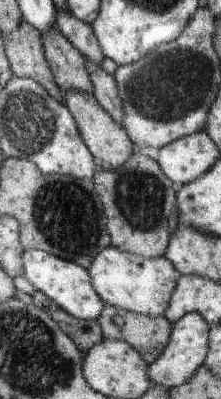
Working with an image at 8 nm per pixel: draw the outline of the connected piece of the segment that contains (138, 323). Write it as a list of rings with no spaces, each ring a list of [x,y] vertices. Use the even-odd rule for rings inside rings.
[[[105,304],[97,323],[104,338],[127,342],[146,364],[152,364],[164,352],[173,327],[164,315],[146,316],[110,304]]]

